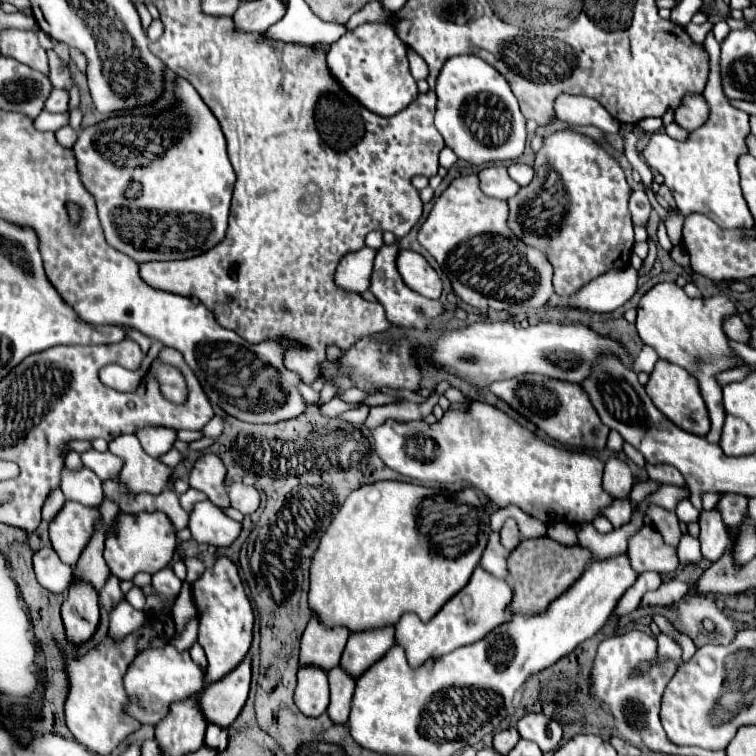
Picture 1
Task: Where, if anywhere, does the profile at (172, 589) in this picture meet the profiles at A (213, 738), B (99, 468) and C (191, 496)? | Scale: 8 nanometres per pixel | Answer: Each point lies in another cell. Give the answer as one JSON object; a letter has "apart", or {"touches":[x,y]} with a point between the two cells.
{"A":"apart","B":"apart","C":"apart"}

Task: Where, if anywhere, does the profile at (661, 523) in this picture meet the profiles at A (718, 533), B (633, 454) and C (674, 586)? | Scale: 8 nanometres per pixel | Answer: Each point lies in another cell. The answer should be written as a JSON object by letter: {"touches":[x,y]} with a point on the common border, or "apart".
{"A":"apart","B":"apart","C":"apart"}

